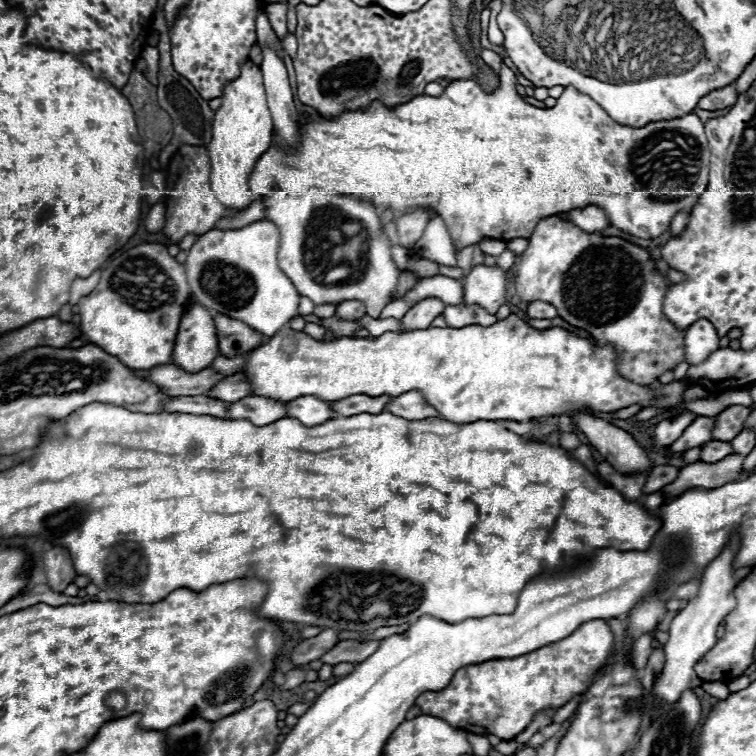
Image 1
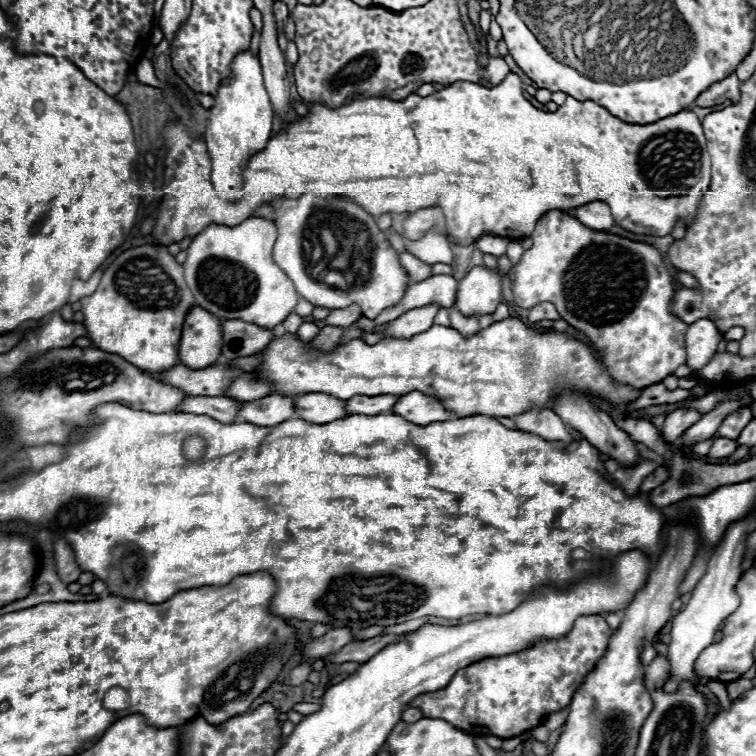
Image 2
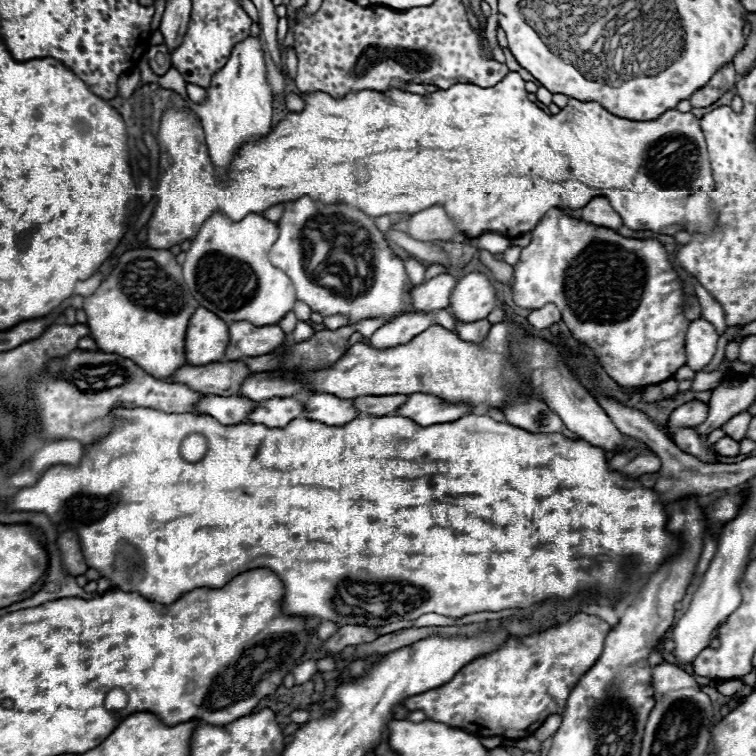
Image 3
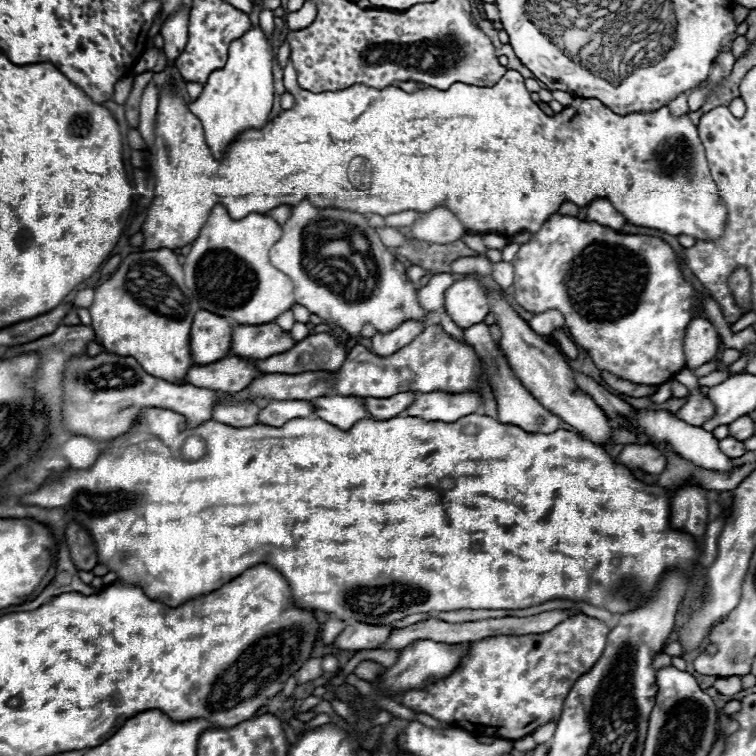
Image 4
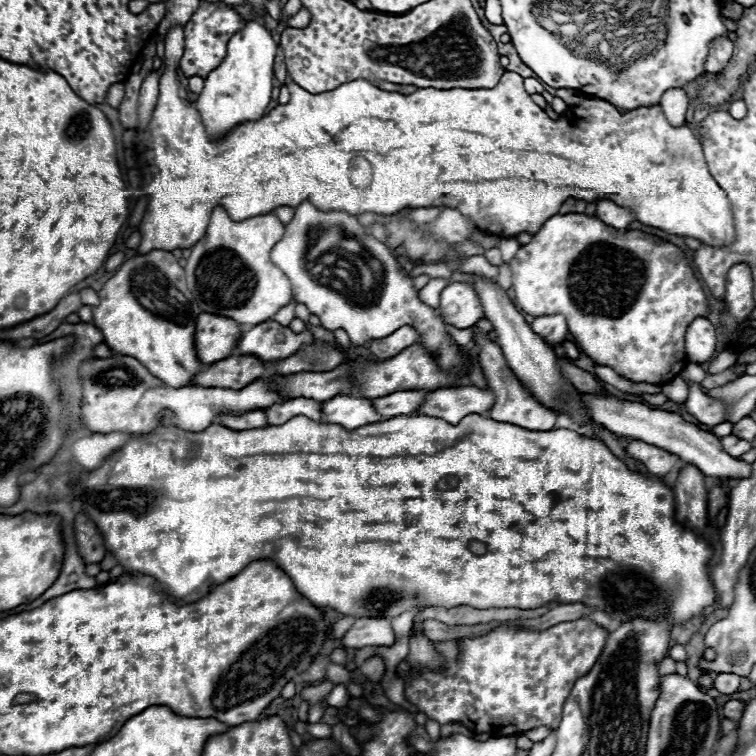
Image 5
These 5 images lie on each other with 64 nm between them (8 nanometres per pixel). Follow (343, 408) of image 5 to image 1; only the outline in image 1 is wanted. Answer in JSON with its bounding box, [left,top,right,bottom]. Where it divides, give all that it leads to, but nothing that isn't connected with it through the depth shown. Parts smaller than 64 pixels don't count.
[286,396,336,426]

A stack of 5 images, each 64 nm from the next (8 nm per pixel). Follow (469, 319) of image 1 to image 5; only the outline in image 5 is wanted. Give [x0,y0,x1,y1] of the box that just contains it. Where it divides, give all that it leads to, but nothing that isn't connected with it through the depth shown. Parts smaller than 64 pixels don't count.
[472,326,558,432]

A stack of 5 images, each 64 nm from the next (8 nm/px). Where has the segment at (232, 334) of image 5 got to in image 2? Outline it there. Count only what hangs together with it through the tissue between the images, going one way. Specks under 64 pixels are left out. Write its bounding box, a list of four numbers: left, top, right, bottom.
[180,306,222,370]

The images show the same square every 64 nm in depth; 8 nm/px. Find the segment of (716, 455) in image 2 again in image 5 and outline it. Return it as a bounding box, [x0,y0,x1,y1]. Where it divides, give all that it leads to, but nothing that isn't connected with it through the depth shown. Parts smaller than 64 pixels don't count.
[722,436,752,458]

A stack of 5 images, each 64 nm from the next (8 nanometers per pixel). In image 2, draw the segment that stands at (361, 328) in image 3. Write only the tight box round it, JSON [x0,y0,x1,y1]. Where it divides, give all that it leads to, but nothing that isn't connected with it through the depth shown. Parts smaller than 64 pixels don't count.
[356,274,456,332]

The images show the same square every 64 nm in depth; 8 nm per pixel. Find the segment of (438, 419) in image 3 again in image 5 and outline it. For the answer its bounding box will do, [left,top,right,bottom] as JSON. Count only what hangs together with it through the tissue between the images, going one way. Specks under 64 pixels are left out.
[412,386,494,424]

